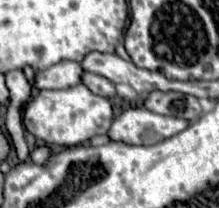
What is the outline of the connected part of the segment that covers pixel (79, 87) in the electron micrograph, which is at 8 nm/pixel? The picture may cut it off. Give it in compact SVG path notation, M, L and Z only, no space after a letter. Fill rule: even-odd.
M76 84L66 90L42 90L26 102L22 110L22 124L30 134L46 144L78 146L88 142L92 136L108 132L112 124L112 104L108 98L92 94L84 84Z

